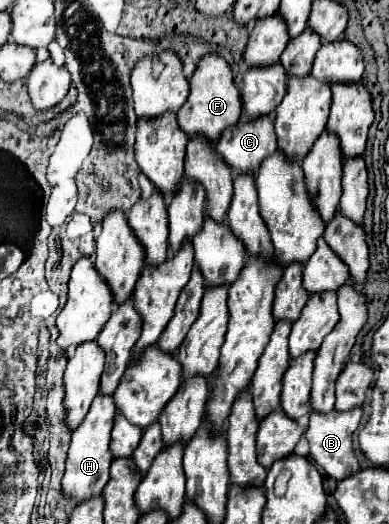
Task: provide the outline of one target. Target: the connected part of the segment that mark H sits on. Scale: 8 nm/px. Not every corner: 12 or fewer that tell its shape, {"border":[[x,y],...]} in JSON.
{"border":[[98,394],[72,434],[62,492],[76,504],[110,478],[112,396]]}

